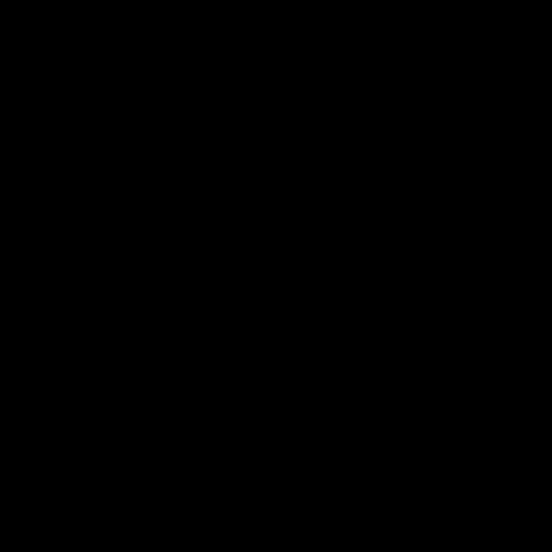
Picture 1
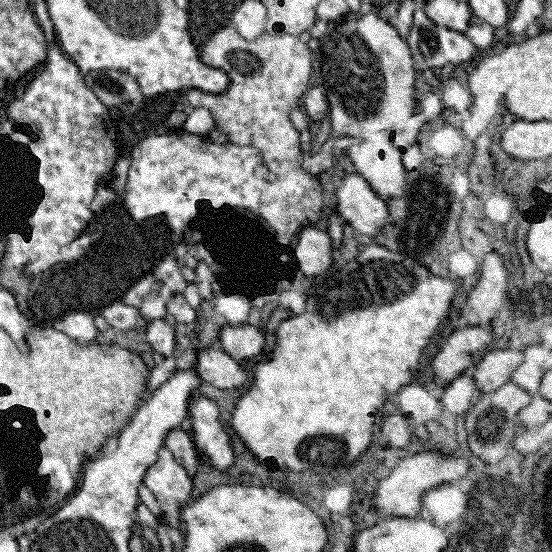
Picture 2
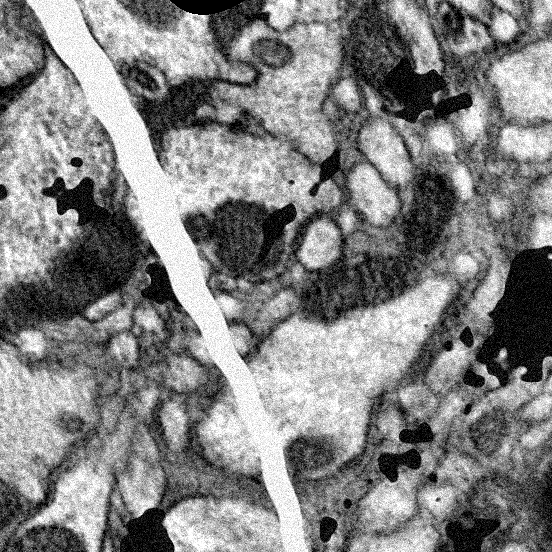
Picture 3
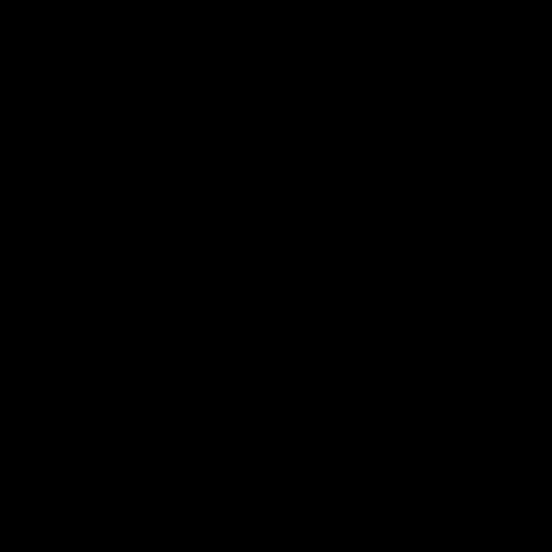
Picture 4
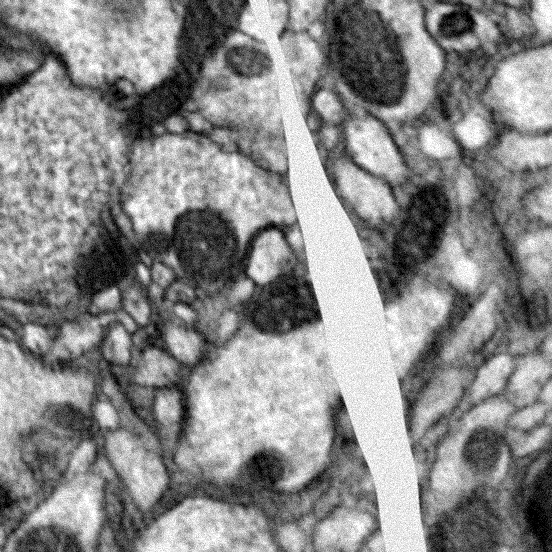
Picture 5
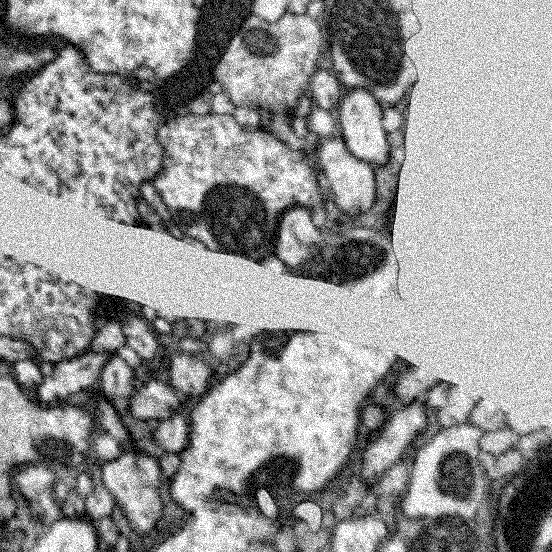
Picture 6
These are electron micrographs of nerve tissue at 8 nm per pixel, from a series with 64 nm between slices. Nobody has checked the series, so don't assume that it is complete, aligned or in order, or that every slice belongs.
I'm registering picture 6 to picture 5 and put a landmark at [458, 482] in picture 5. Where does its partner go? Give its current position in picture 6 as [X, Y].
[438, 498]

